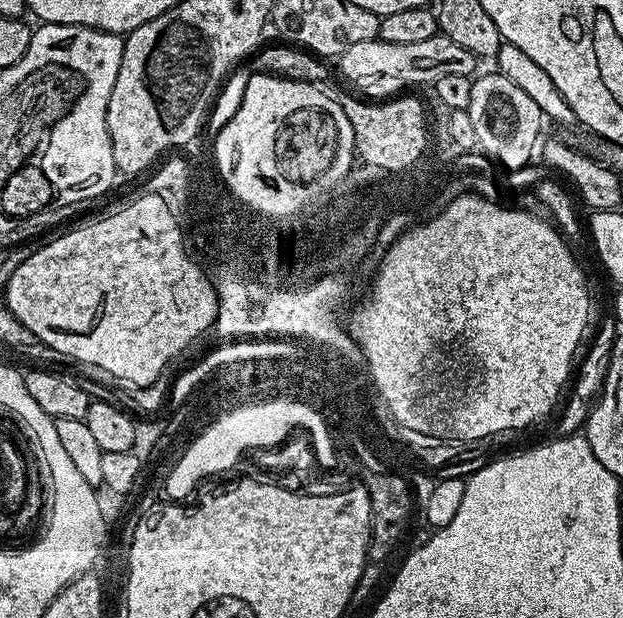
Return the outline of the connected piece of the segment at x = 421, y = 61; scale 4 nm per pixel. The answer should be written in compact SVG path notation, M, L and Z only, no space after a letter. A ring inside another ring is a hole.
M439 34L435 38L427 38L427 42L404 46L378 39L371 42L355 42L355 46L347 46L347 50L341 53L339 63L341 72L345 75L344 83L354 84L349 86L356 89L362 97L393 98L412 89L409 88L412 84L436 85L437 80L443 78L443 74L472 77L478 71L476 68L479 60L471 54L471 50L463 50L463 46Z

